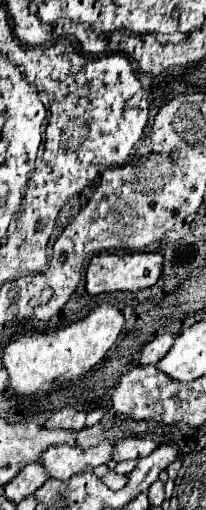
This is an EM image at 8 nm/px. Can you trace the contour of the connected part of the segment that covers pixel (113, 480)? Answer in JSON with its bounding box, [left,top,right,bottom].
[100,470,128,490]

